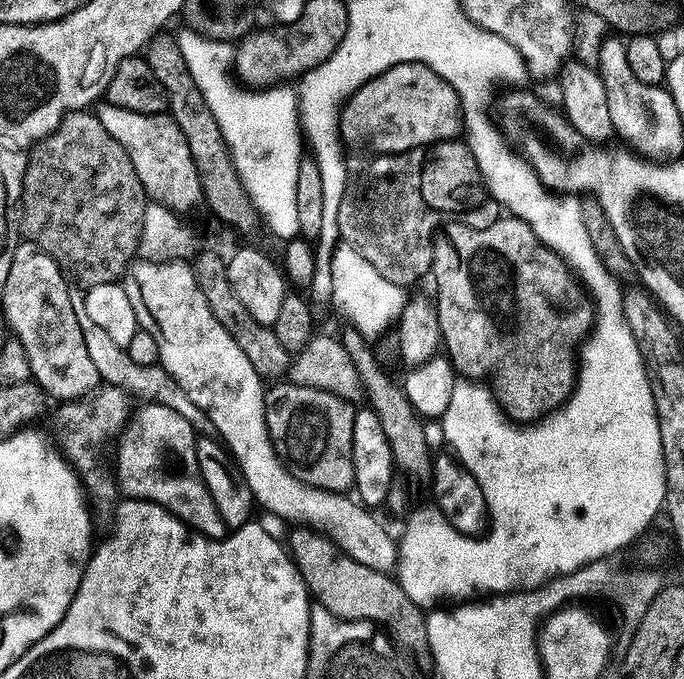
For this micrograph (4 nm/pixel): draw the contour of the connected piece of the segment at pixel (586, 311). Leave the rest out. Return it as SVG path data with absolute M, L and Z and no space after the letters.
M515 218L507 219L496 220L493 224L486 225L485 228L471 228L468 224L452 224L445 236L437 235L435 237L430 273L431 279L436 279L434 307L436 317L440 323L443 347L448 347L446 355L451 360L452 366L457 373L461 377L482 378L485 376L489 380L487 383L490 385L491 391L496 399L500 401L500 407L503 408L504 415L509 420L513 422L539 422L545 416L555 412L557 408L563 406L572 395L572 390L575 388L578 379L578 353L581 351L588 333L594 327L594 308L586 299L577 277L570 271L564 259L545 247L534 234L534 230L530 230L530 226L526 226L526 222Z

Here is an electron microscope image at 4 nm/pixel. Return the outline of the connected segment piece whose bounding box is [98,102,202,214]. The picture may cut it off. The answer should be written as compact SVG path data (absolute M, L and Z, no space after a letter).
M107 102L101 103L99 108L98 115L102 126L106 126L106 134L110 134L110 138L114 138L114 142L118 142L122 150L126 150L142 182L145 197L164 204L176 214L188 212L196 203L201 203L199 172L195 168L186 138L172 115L164 112L138 114L134 110L126 110Z

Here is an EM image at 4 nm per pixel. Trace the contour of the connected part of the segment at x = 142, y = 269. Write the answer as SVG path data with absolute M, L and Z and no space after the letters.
M144 258L140 262L141 264L133 263L122 277L124 289L130 298L130 306L144 304L144 308L148 308L148 316L152 316L152 324L156 324L156 328L152 328L150 334L164 336L164 340L160 340L158 344L159 363L163 371L171 376L177 386L184 391L189 405L193 409L201 408L205 418L216 427L215 435L231 452L237 468L244 475L244 481L250 486L255 503L259 507L261 504L266 511L273 512L274 515L281 516L284 520L296 520L292 522L299 522L304 526L315 526L321 533L326 534L327 539L333 540L338 545L343 555L348 556L359 567L373 568L375 572L385 574L391 573L397 567L400 549L394 536L392 540L391 534L372 517L375 515L369 509L353 499L351 495L327 492L321 488L310 488L297 473L295 476L294 473L287 472L287 470L292 470L286 467L285 461L274 450L266 426L265 381L255 372L250 359L246 358L246 354L239 348L238 342L228 332L226 326L218 322L218 318L214 316L206 295L200 289L193 265L183 259L166 259L157 262Z

